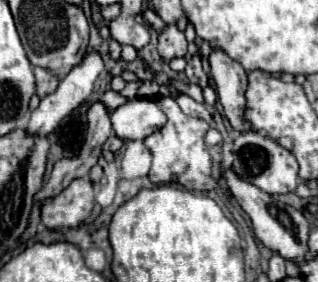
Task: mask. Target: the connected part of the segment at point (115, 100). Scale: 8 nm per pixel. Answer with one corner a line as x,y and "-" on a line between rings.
108,90
104,96
102,96
102,100
104,100
104,106
108,108
108,112
112,114
118,106
122,106
124,104
124,100
126,98
122,98
118,92
112,92
112,90

